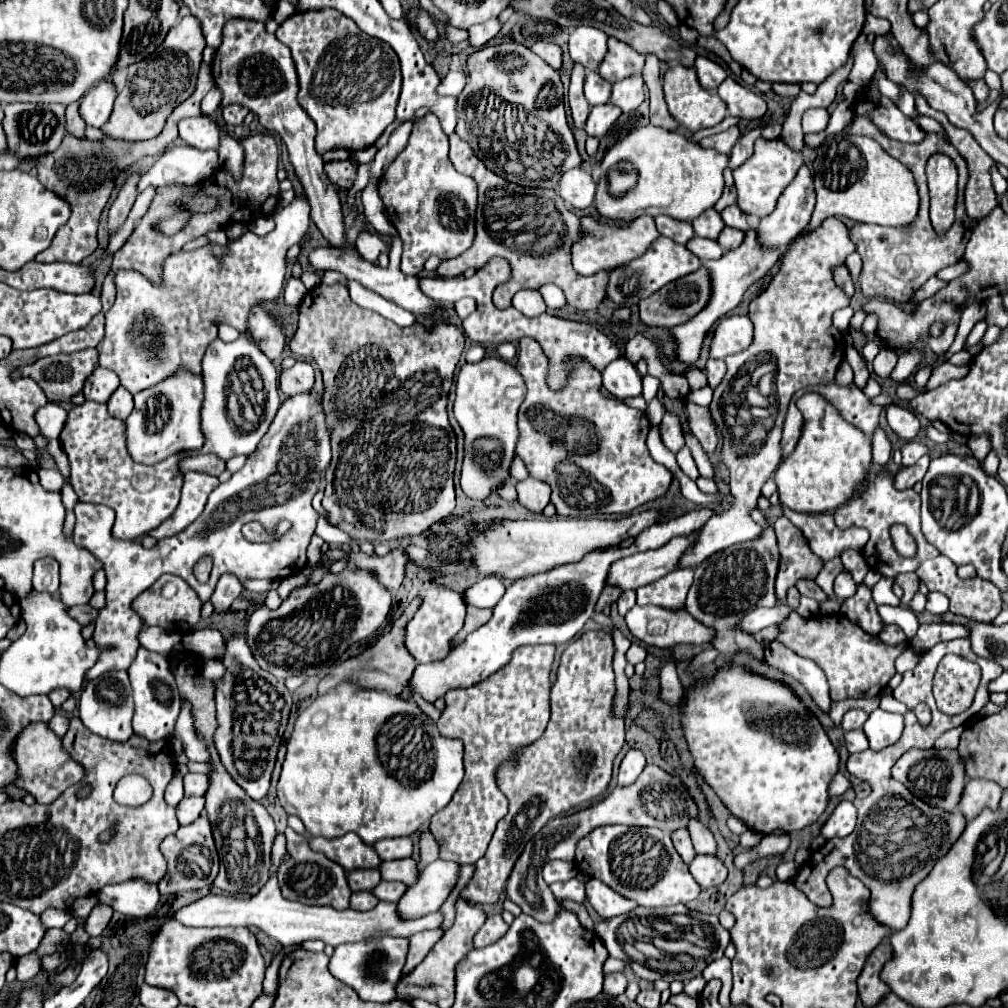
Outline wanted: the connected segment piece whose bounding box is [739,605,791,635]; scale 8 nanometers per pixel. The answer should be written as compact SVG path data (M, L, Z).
M775 605L773 609L753 609L751 613L747 613L741 621L739 621L739 629L743 633L749 633L749 635L755 635L759 633L763 627L769 627L769 625L777 625L781 623L787 615L789 615L789 607L787 605Z

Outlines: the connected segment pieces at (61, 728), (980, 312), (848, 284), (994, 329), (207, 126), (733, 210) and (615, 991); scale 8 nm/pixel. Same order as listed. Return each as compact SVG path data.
M57 711L47 725L49 725L49 729L51 729L53 733L57 733L59 737L63 737L63 735L67 733L67 729L69 729L69 717L67 717L67 715L61 715L61 713Z
M969 303L969 307L963 311L961 315L961 321L959 321L959 331L957 331L957 337L953 341L953 345L949 347L945 354L944 362L951 358L951 355L963 349L963 343L973 328L973 325L977 321L985 318L985 305L979 305L979 303Z
M839 267L839 269L835 269L835 283L845 291L847 297L853 297L855 287L853 287L853 281L851 281L851 277L849 277L847 267Z
M989 325L987 331L985 331L985 335L983 335L983 339L981 339L981 345L987 347L987 345L995 343L999 339L999 335L1003 335L1003 329L999 325Z
M187 117L179 121L179 137L195 147L195 149L217 149L219 147L219 131L211 117Z
M731 205L725 211L721 211L721 217L723 217L725 225L729 225L729 227L735 227L735 229L741 229L741 231L747 231L749 229L747 215L741 213L741 209L737 205Z
M611 973L605 977L605 993L617 997L619 993L625 993L625 989L627 989L627 977L623 973Z

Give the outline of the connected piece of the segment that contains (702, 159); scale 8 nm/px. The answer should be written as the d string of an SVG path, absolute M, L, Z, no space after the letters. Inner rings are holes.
M653 125L641 127L618 141L603 157L603 175L597 184L595 195L597 213L617 223L635 221L635 211L643 211L651 217L667 215L679 221L693 221L719 201L723 193L723 169L727 167L727 163L727 155L715 149L701 149L679 133L671 133ZM619 161L629 161L635 167L639 179L631 191L615 199L607 191L607 171Z

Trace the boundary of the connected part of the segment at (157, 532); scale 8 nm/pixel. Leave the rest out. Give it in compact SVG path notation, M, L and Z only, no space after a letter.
M187 471L183 477L183 489L181 489L181 503L177 511L163 521L157 529L151 531L155 539L165 539L171 535L177 535L187 525L191 525L203 511L209 493L219 485L217 477L211 477L207 473L199 471Z

